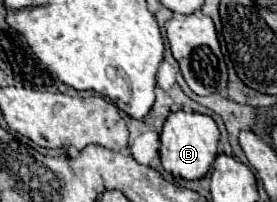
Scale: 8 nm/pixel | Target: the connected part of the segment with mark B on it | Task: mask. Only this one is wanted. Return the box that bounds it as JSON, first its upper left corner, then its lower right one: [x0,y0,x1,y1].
[159,111,219,181]

